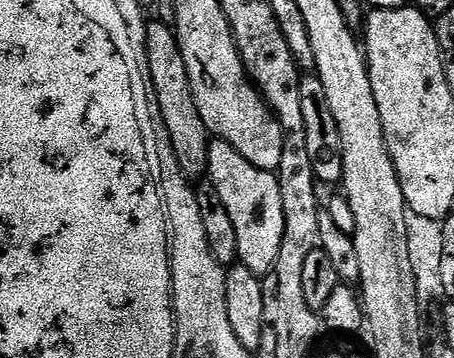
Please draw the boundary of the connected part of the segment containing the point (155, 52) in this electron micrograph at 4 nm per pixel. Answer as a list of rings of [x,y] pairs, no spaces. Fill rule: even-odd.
[[[159,21],[147,24],[142,44],[142,59],[146,64],[146,79],[150,84],[150,95],[154,100],[155,110],[164,122],[163,134],[174,149],[174,157],[180,170],[192,181],[207,176],[210,136],[198,113],[198,105],[194,105],[194,93],[190,89],[186,61],[182,57],[182,49],[180,42],[176,40],[175,30],[169,24]]]

